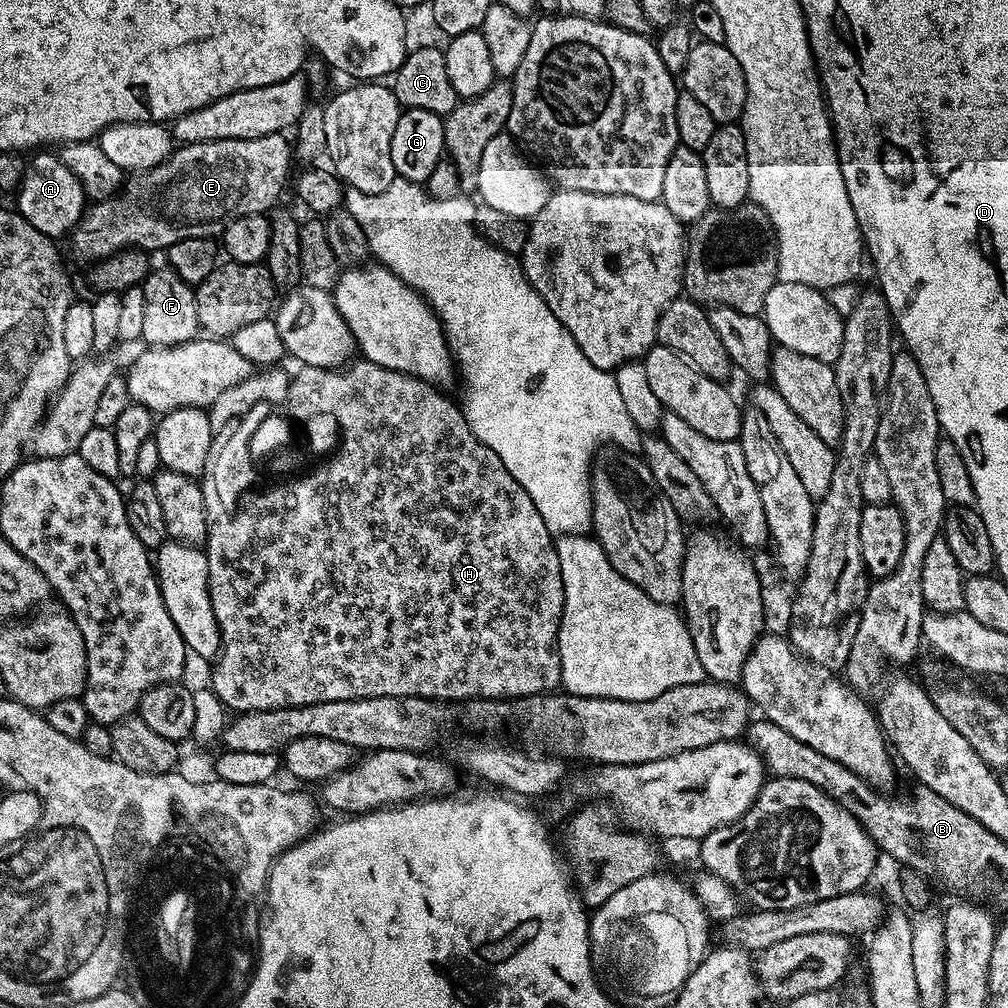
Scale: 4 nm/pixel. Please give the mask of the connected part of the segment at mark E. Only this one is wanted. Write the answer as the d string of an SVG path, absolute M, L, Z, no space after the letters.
M275 132L266 134L262 138L246 138L245 140L215 140L214 142L202 142L201 144L185 144L177 147L172 155L167 156L163 162L144 172L137 172L129 175L123 181L122 187L115 194L106 196L102 200L89 203L83 212L83 216L70 233L72 240L72 252L80 260L95 262L105 260L106 257L114 255L115 252L125 250L153 250L160 248L166 250L174 242L182 242L182 238L216 238L224 231L224 227L232 220L237 220L250 214L264 214L277 203L280 191L288 180L288 171L294 165L294 148L287 135Z

